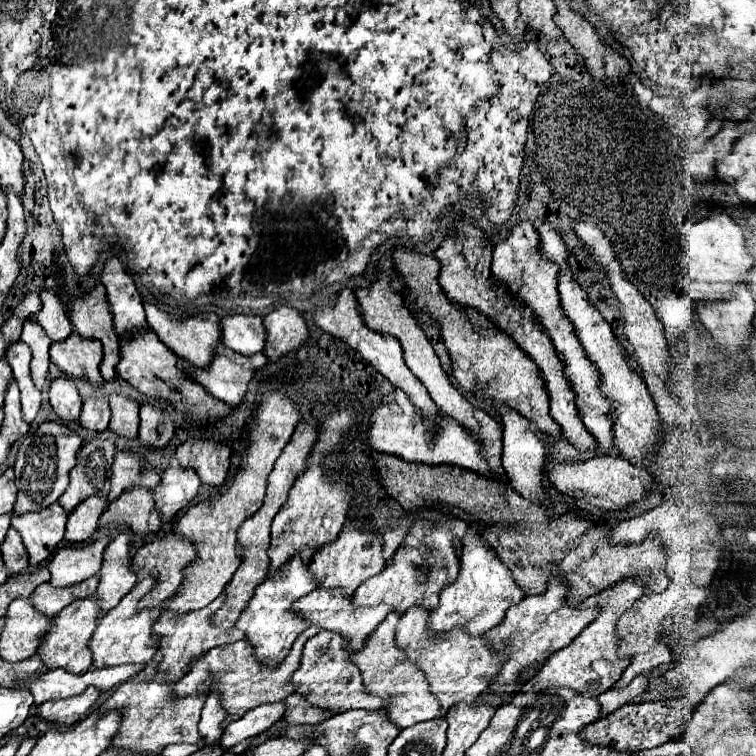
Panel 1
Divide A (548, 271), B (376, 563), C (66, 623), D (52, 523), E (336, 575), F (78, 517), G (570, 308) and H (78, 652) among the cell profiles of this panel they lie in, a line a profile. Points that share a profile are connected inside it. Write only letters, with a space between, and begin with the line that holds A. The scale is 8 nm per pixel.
A
B E
C H
D
F
G

